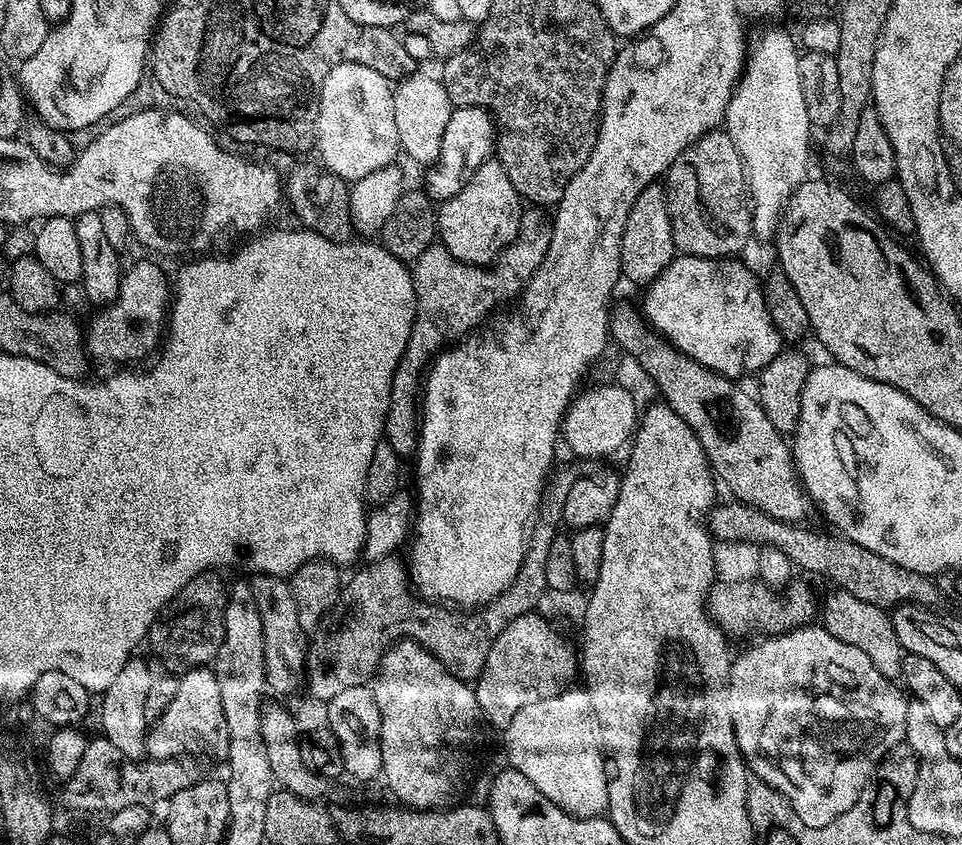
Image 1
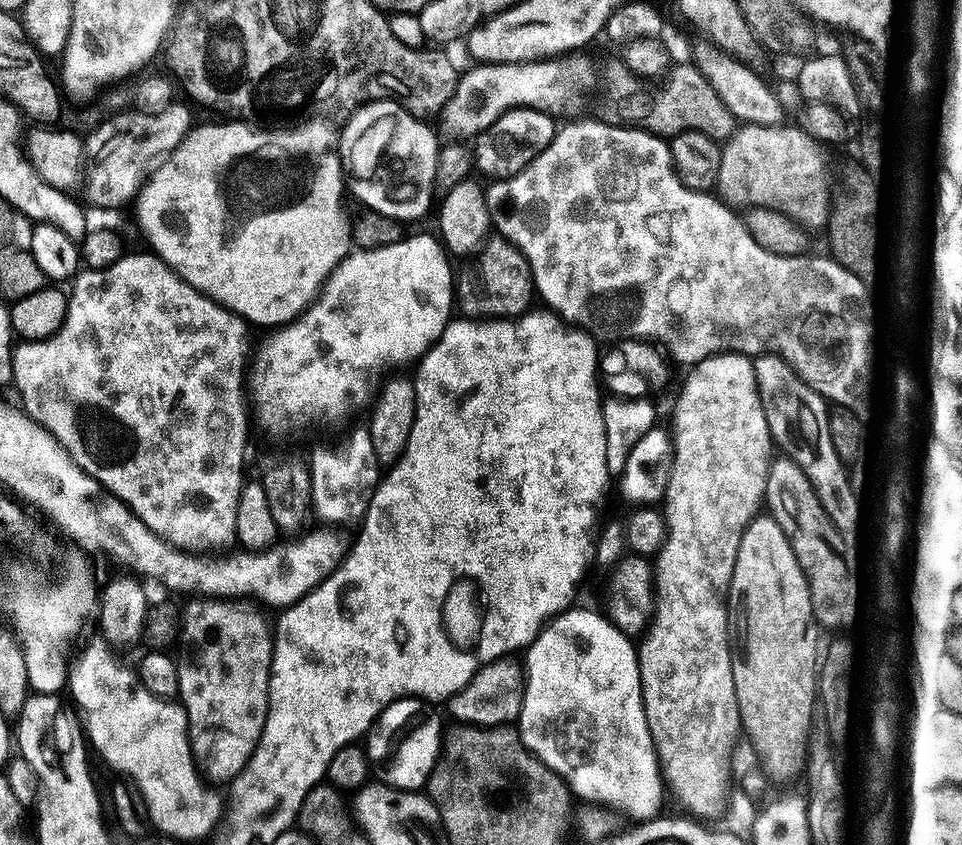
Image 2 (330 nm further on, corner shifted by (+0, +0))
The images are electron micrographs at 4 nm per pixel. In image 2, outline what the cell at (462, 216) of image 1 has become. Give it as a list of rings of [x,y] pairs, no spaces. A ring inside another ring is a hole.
[[[489,239],[483,245],[478,256],[480,261],[473,268],[466,269],[461,276],[459,273],[458,279],[455,281],[454,304],[461,317],[474,320],[502,320],[522,316],[529,311],[528,298],[529,296],[531,298],[532,292],[529,277],[526,275],[526,265],[523,259],[503,239],[495,239]]]

